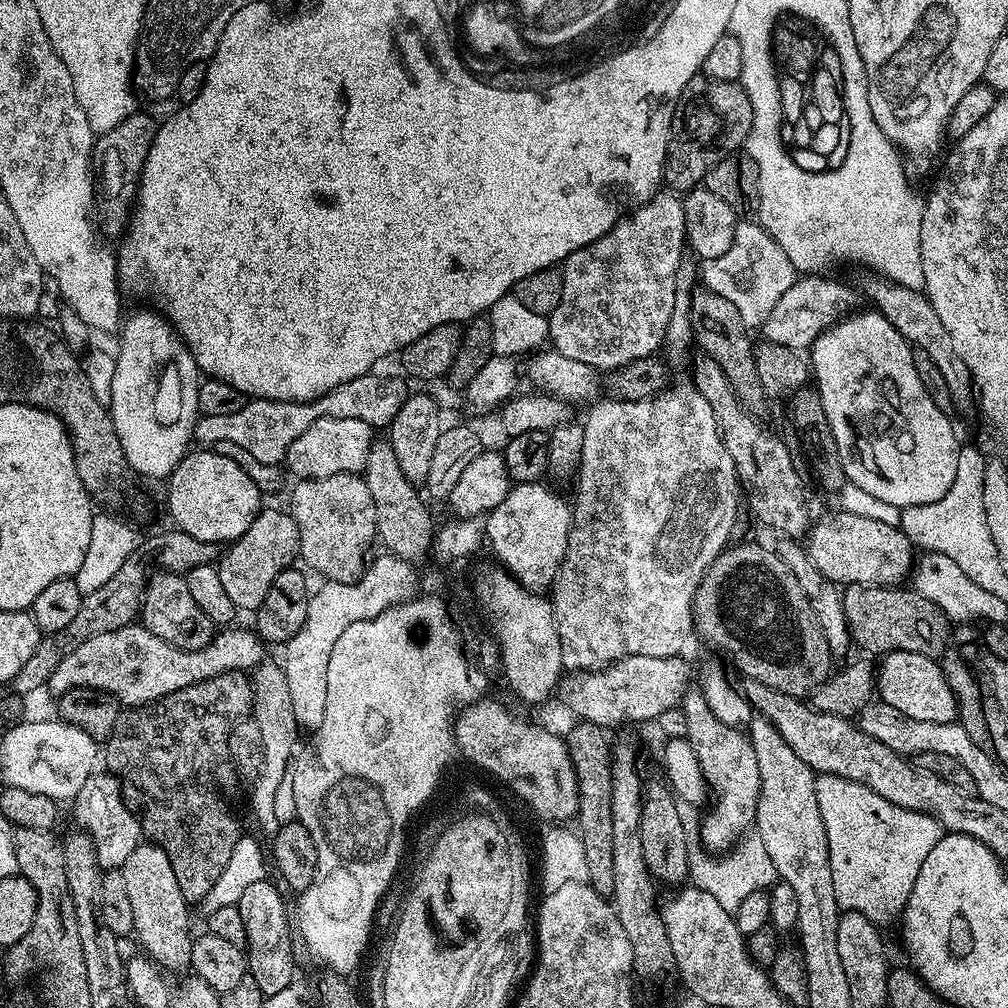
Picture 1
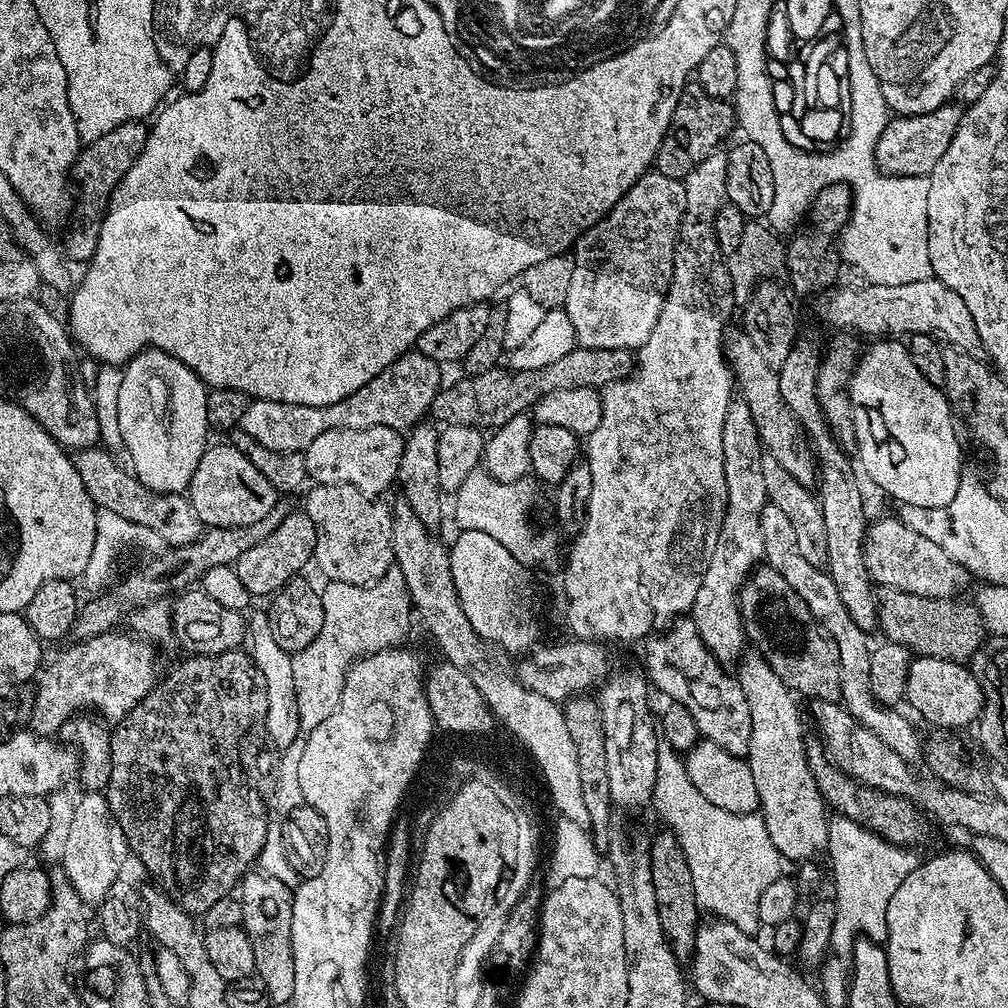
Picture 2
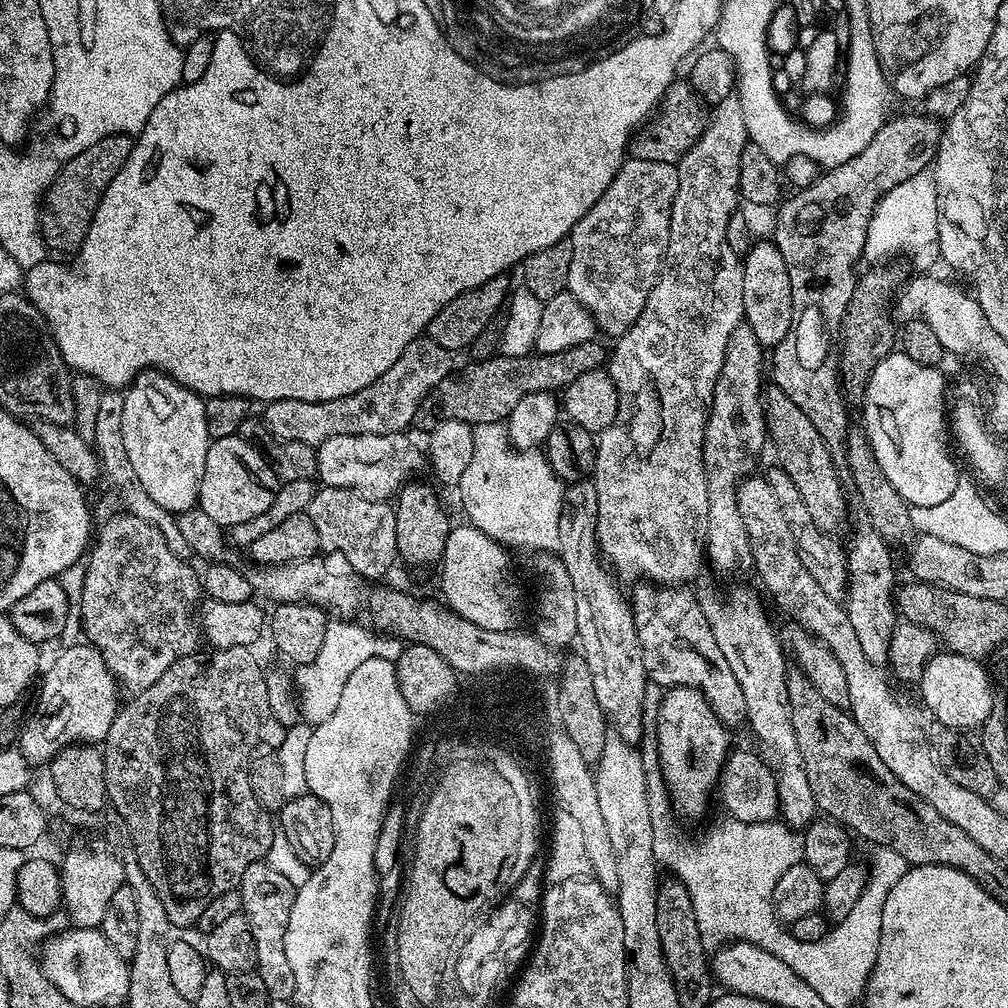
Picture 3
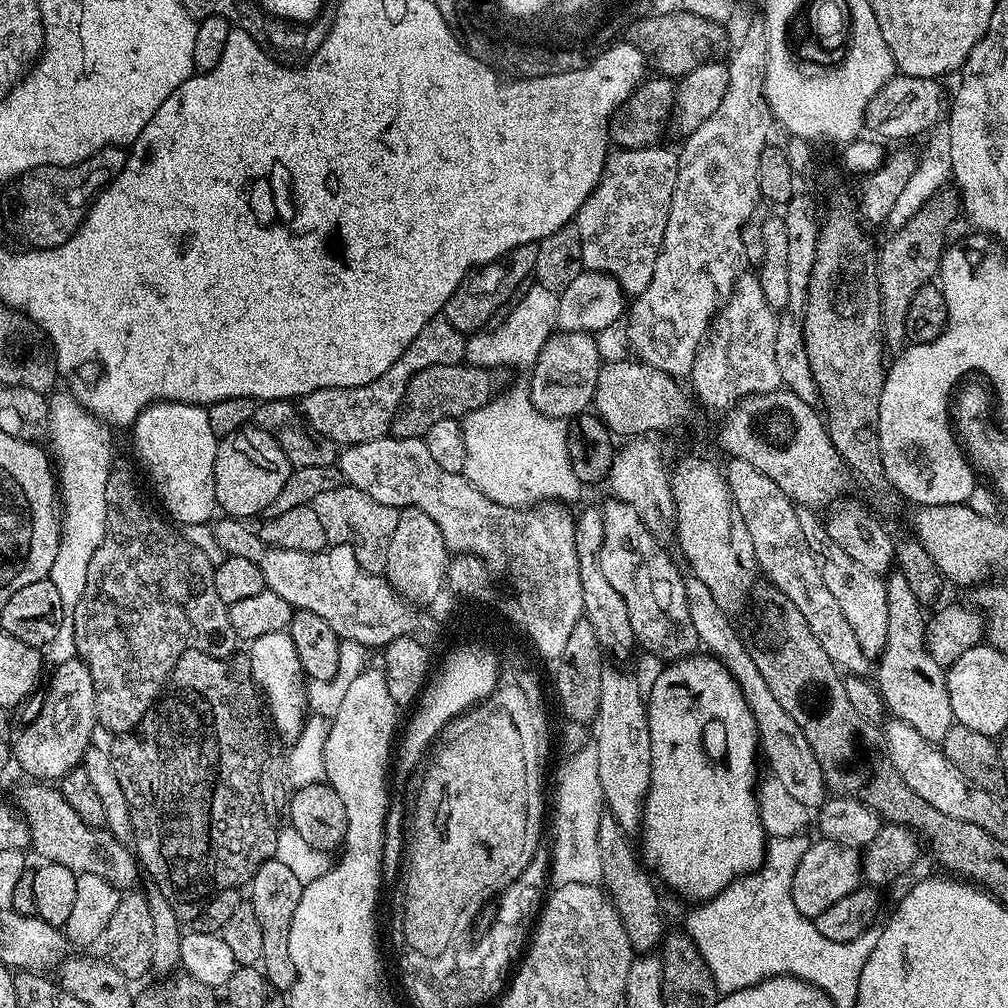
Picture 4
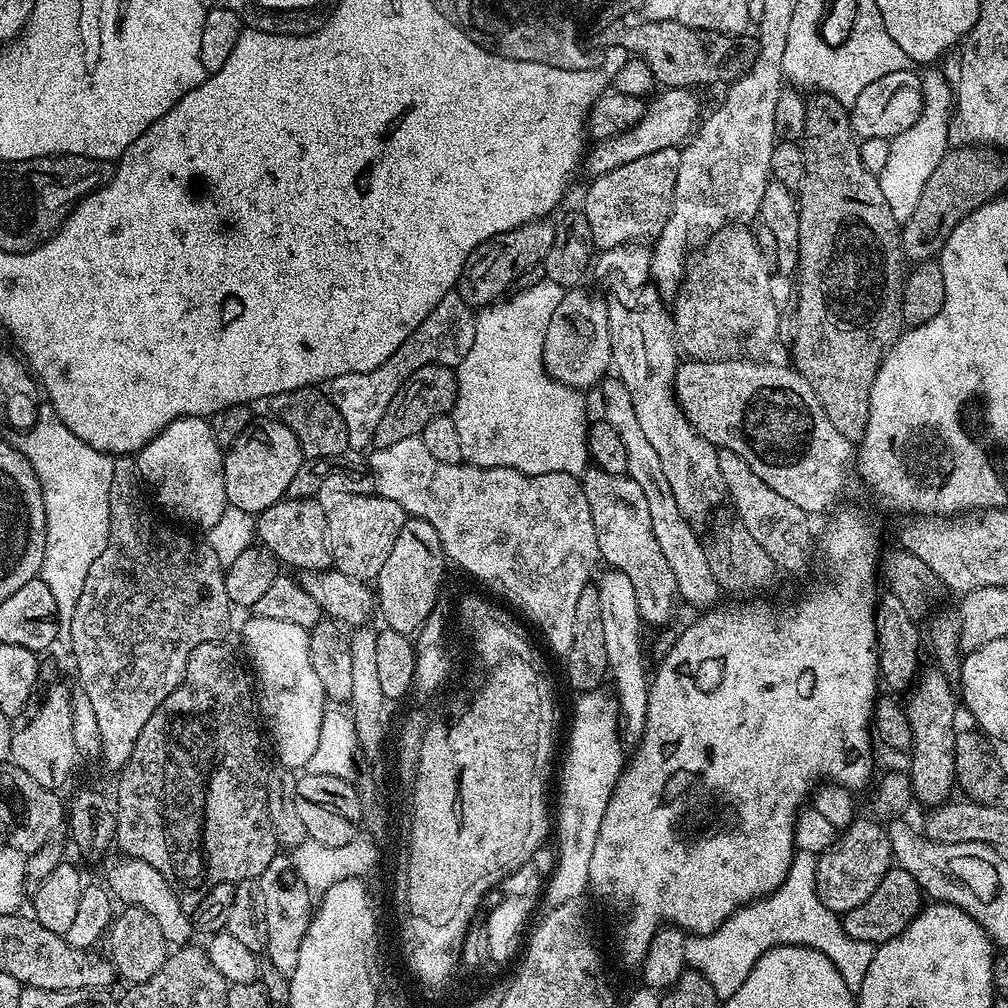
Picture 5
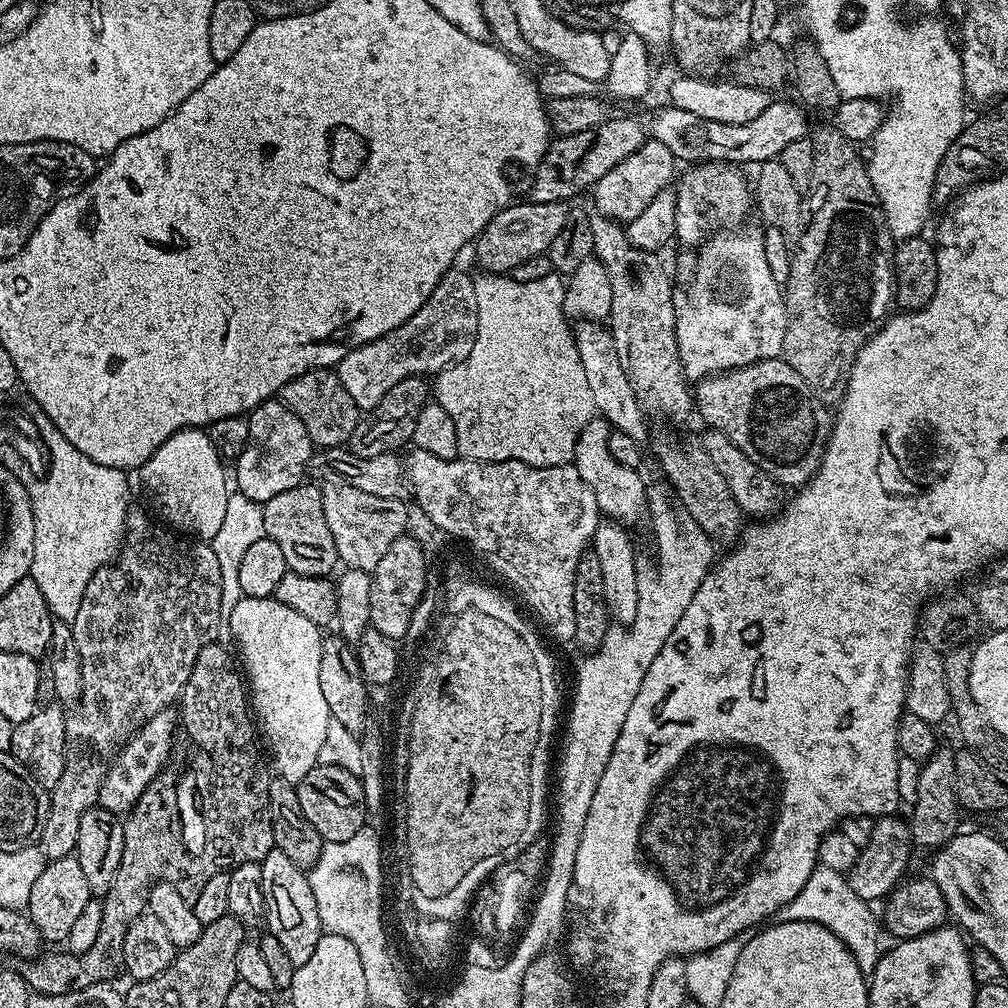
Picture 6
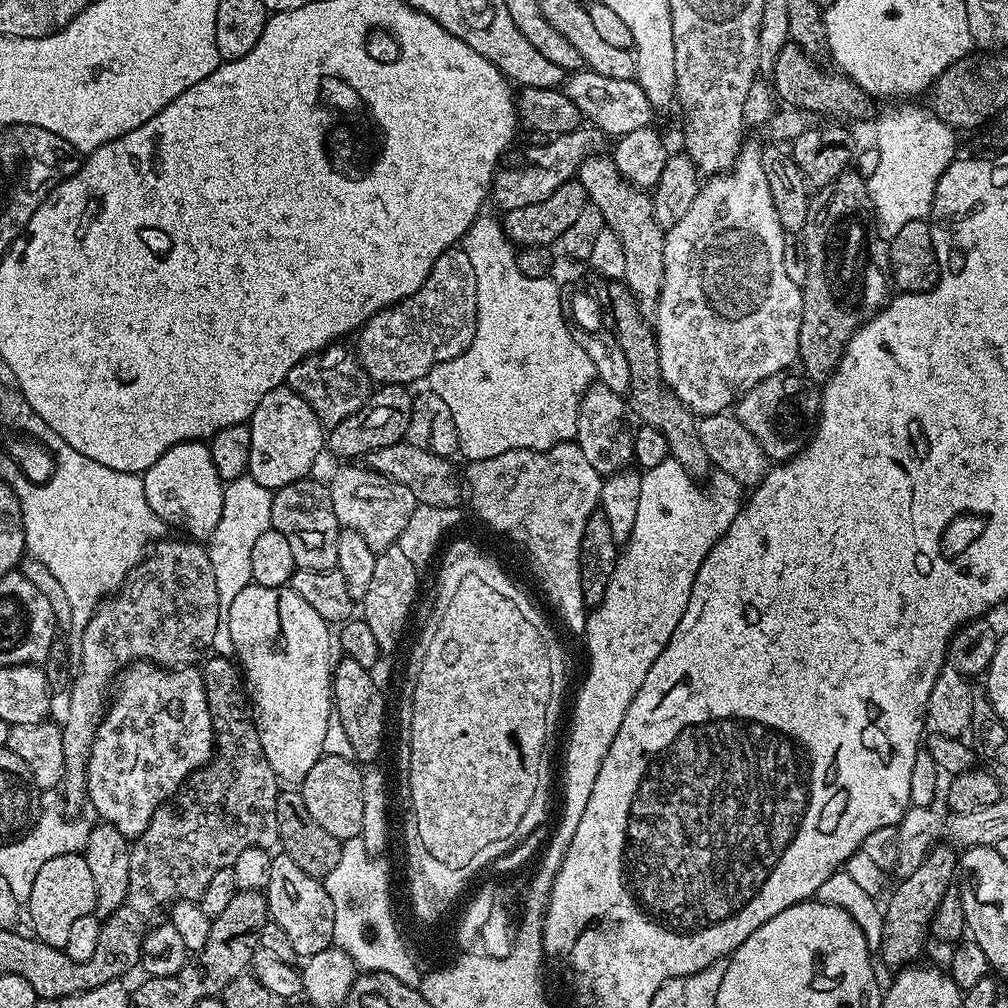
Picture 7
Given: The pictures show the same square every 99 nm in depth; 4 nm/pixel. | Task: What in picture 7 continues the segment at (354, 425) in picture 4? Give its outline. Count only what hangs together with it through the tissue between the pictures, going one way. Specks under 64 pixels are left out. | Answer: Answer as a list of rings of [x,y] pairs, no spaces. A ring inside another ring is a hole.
[[[463,247],[445,248],[444,253],[434,262],[435,272],[428,284],[421,284],[413,296],[399,300],[390,308],[382,308],[375,312],[364,325],[358,347],[358,359],[369,381],[377,385],[402,384],[411,385],[411,380],[423,381],[428,372],[436,364],[444,360],[458,358],[470,346],[476,333],[476,287],[473,285],[474,266],[470,266],[470,258],[466,258]]]

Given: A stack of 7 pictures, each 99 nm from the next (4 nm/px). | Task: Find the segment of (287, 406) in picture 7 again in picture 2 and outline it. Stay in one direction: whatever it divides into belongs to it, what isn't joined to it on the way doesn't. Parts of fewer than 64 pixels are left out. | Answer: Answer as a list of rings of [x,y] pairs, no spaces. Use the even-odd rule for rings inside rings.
[[[230,442],[215,444],[204,449],[202,458],[198,462],[198,470],[194,470],[194,478],[188,483],[186,495],[194,506],[194,514],[198,514],[201,525],[208,528],[237,528],[262,522],[262,518],[270,514],[270,510],[278,499],[274,486],[270,486],[270,482],[262,478],[262,470],[258,470],[258,466],[254,466],[254,462],[246,458],[246,454],[242,454]]]

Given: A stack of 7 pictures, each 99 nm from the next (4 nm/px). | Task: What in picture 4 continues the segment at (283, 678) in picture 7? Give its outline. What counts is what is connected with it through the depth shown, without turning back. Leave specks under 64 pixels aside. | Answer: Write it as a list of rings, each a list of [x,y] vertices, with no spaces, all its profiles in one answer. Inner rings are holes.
[[[287,631],[262,634],[257,640],[251,641],[250,650],[246,655],[250,662],[252,681],[266,705],[266,712],[272,715],[272,724],[276,732],[288,746],[295,744],[302,734],[306,717],[309,715],[306,677],[302,670],[302,662],[298,660],[298,650],[294,650],[294,642]]]

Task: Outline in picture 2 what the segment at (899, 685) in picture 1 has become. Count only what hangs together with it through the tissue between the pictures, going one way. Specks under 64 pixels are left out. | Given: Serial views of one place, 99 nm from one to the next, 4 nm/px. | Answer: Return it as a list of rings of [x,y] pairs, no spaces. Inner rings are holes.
[[[916,656],[908,665],[906,700],[916,707],[916,712],[936,730],[964,728],[979,717],[984,706],[984,695],[971,667],[959,660],[943,660],[933,656]]]

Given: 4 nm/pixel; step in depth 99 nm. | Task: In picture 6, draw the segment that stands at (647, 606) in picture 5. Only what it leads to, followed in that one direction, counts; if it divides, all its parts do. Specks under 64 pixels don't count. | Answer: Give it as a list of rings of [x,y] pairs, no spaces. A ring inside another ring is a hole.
[[[594,418],[578,434],[578,446],[574,463],[578,474],[582,474],[582,480],[594,490],[594,498],[598,502],[601,513],[609,520],[615,520],[617,524],[633,526],[640,519],[645,519],[648,512],[649,493],[644,493],[644,480],[637,469],[630,466],[622,466],[610,454],[610,436],[614,428],[603,418]]]

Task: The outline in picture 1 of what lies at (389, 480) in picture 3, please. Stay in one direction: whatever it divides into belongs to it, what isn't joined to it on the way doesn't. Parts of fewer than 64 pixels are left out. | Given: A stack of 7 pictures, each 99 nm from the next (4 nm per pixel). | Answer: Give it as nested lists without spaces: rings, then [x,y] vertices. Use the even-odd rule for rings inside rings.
[[[318,418],[290,446],[286,457],[286,468],[296,478],[317,480],[339,472],[363,473],[368,455],[374,443],[374,429],[371,424],[358,422],[358,418]]]

